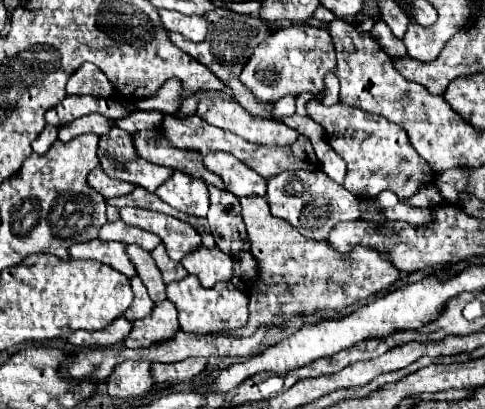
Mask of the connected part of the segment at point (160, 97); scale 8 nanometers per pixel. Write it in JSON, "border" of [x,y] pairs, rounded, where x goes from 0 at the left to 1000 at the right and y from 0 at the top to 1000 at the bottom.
{"border":[[[351,196],[351,200],[342,200],[342,210],[334,210],[334,220],[326,220],[322,240],[297,240],[293,249],[276,249],[276,254],[289,269],[330,269],[330,274],[355,279],[371,264],[367,220],[371,220],[371,200]]]}

